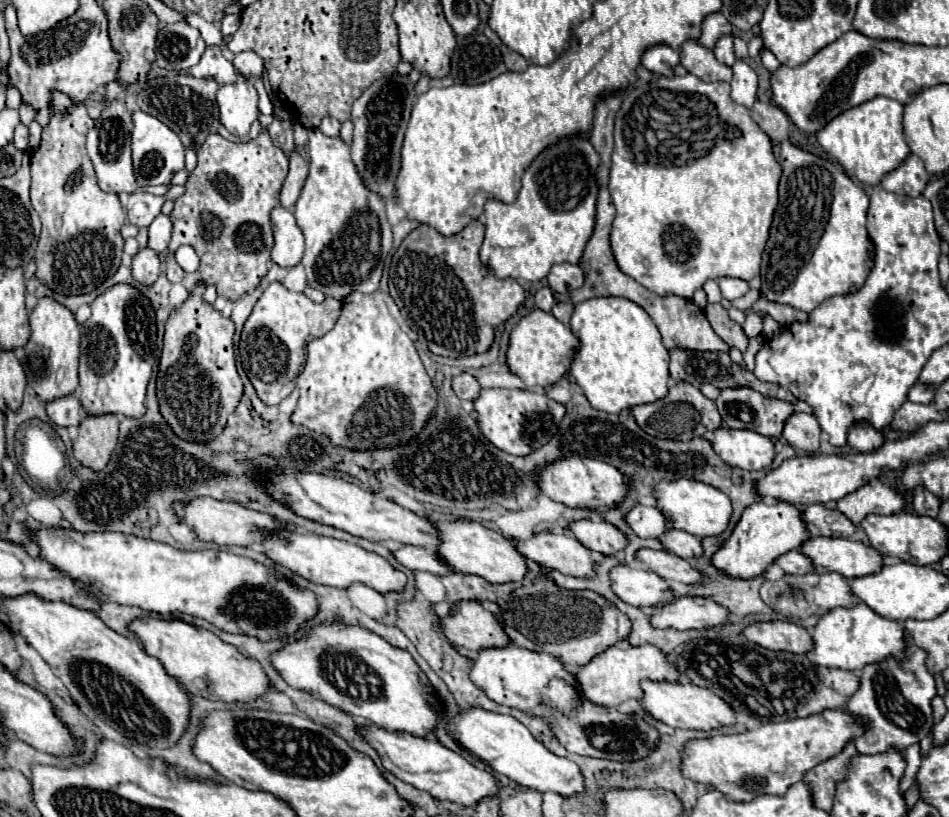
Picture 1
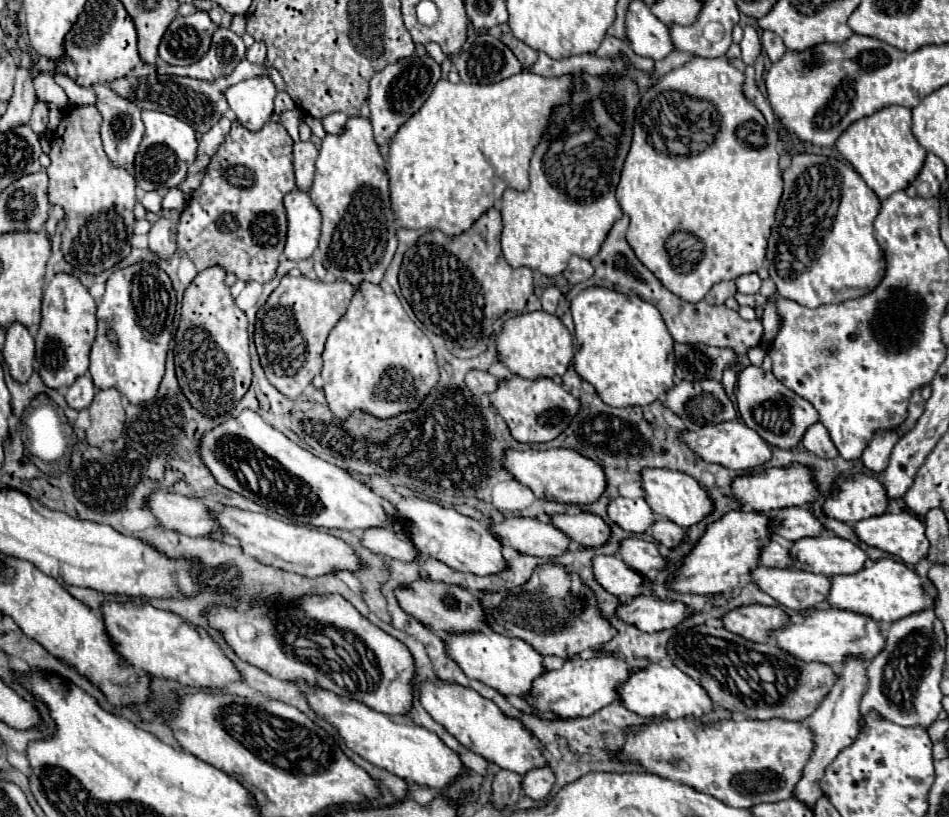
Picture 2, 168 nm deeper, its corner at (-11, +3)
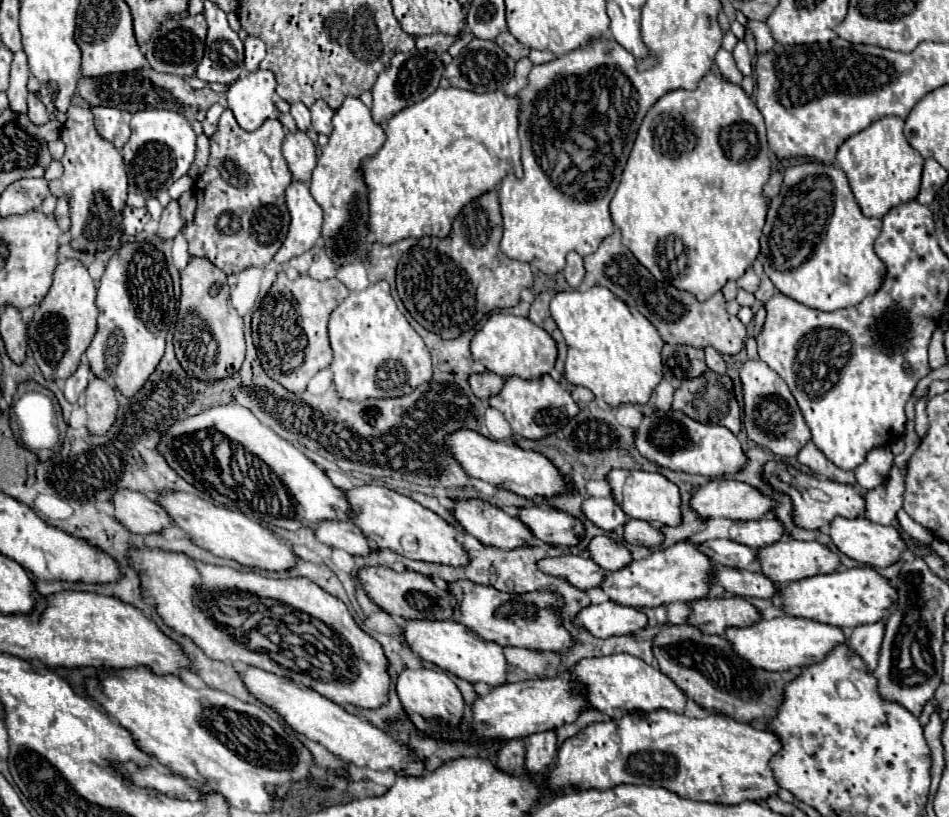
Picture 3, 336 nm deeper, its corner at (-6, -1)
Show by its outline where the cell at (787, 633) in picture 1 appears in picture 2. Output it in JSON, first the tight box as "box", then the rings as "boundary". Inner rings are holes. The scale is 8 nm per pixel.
{"box":[723,606,789,642],"boundary":[[[743,606],[735,608],[725,614],[723,626],[733,632],[741,634],[753,642],[767,642],[771,638],[771,630],[779,630],[779,626],[787,626],[789,616],[779,606]]]}

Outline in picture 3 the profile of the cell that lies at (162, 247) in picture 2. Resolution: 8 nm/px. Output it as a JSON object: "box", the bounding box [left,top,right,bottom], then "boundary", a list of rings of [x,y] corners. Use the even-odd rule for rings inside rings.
{"box":[158,200,184,240],"boundary":[[[170,200],[162,212],[162,218],[160,218],[160,228],[158,228],[158,236],[162,236],[164,240],[168,238],[174,238],[184,226],[184,220],[180,216],[180,206],[176,200]]]}

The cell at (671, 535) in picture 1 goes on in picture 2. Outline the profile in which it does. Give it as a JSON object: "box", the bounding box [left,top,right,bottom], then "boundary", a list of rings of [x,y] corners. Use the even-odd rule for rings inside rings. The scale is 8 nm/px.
{"box":[651,520,687,548],"boundary":[[[657,520],[651,528],[651,534],[659,544],[663,544],[667,548],[675,548],[681,542],[685,542],[685,538],[687,538],[687,530],[681,526],[675,526],[675,522],[671,522],[671,520]]]}

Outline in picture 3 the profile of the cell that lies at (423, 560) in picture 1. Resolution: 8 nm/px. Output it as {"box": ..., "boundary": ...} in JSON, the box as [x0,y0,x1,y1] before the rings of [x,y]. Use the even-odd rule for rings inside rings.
{"box":[314,520,374,556],"boundary":[[[340,520],[318,522],[314,526],[314,536],[322,544],[346,550],[348,554],[364,554],[366,556],[370,550],[374,550],[374,544],[350,520],[346,520],[346,522],[340,522]]]}

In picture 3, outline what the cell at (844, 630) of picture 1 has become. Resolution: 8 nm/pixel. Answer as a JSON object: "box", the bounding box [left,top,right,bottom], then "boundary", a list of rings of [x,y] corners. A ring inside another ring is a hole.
{"box":[724,616,846,672],"boundary":[[[782,616],[772,620],[758,620],[748,628],[726,628],[724,638],[732,644],[732,650],[746,662],[768,672],[794,672],[802,666],[810,666],[826,658],[826,654],[846,640],[844,632],[836,626],[814,622],[808,618]]]}

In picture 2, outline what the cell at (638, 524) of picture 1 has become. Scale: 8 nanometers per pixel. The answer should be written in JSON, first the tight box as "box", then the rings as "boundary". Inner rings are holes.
{"box":[609,498,655,532],"boundary":[[[615,498],[609,504],[609,518],[617,522],[627,532],[647,532],[651,522],[655,522],[655,514],[651,514],[651,506],[643,498]]]}

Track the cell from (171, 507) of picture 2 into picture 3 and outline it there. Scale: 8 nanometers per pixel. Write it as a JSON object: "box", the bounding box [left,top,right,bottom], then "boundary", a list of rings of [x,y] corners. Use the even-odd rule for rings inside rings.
{"box":[110,490,174,534],"boundary":[[[116,490],[110,502],[114,506],[114,518],[134,534],[152,534],[174,524],[162,506],[140,492]]]}

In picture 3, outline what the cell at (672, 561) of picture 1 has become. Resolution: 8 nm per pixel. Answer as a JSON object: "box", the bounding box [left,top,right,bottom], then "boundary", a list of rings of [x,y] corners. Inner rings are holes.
{"box":[586,536,632,572],"boundary":[[[594,536],[586,546],[586,552],[606,572],[620,570],[632,562],[632,554],[622,544],[614,542],[608,536]]]}

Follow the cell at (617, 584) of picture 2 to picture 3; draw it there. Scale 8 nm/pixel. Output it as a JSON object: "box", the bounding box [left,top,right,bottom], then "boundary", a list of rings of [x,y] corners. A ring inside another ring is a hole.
{"box":[538,554,604,590],"boundary":[[[574,554],[558,558],[542,558],[538,560],[538,568],[544,574],[562,578],[580,590],[598,588],[604,580],[604,570],[598,564],[594,564],[590,558]]]}

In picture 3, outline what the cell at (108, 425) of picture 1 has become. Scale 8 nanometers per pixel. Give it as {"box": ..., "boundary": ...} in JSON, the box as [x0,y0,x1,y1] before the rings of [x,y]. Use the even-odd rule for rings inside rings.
{"box":[84,376,118,434],"boundary":[[[94,376],[88,382],[84,396],[86,396],[84,408],[88,414],[88,424],[86,424],[88,430],[92,434],[106,434],[116,420],[116,408],[118,408],[112,384],[108,380]]]}

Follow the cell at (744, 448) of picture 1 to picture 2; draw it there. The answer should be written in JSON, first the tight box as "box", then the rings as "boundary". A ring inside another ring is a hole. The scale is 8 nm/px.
{"box":[681,420,773,470],"boundary":[[[739,420],[721,422],[721,424],[707,424],[707,426],[701,426],[697,432],[687,430],[681,434],[681,438],[705,462],[715,462],[715,464],[721,464],[721,466],[731,468],[731,470],[751,470],[751,468],[763,466],[773,456],[771,444],[763,442],[763,438],[759,438],[759,434],[755,434],[755,430],[751,430],[749,426],[745,426]]]}

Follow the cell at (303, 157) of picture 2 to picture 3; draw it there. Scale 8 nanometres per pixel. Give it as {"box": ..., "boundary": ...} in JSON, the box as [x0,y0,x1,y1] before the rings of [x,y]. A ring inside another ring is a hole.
{"box":[282,130,316,182],"boundary":[[[302,130],[286,132],[286,138],[282,142],[282,154],[288,162],[294,180],[310,182],[312,170],[316,166],[316,148],[314,142]]]}

